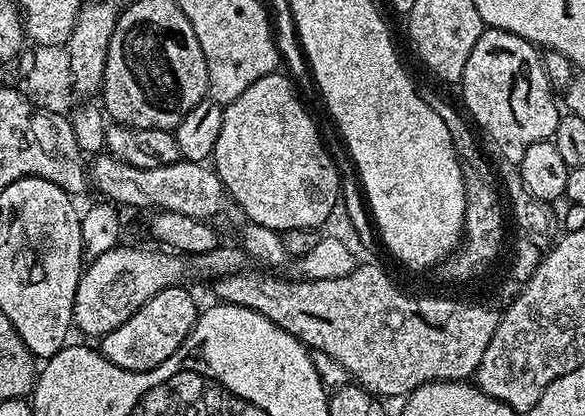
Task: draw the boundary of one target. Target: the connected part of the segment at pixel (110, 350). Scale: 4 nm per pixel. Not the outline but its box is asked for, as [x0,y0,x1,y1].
[101,285,200,373]

